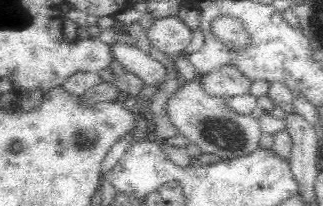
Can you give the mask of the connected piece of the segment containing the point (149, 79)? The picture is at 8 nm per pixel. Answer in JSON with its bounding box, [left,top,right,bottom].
[111,42,167,86]

